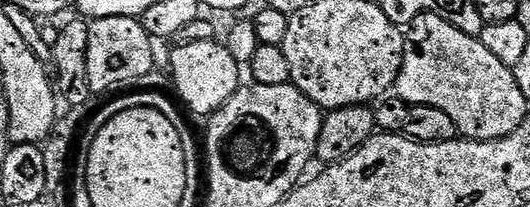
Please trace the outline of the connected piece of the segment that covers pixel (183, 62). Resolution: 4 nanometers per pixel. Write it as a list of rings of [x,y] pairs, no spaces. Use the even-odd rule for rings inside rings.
[[[197,39],[194,43],[185,43],[182,47],[175,48],[169,55],[169,71],[173,74],[174,85],[177,86],[178,96],[176,95],[176,98],[182,104],[185,102],[195,114],[205,115],[204,117],[212,116],[213,112],[224,107],[225,102],[237,92],[238,87],[243,83],[242,68],[235,61],[235,57],[231,57],[228,46],[224,42],[216,43],[213,39]]]

